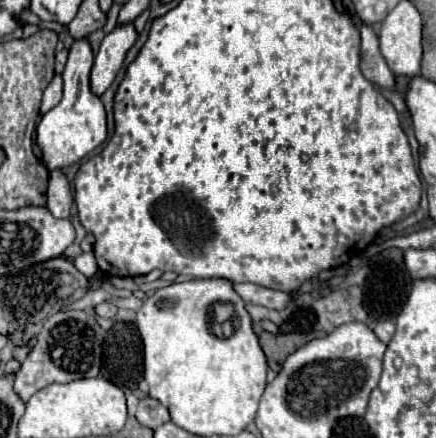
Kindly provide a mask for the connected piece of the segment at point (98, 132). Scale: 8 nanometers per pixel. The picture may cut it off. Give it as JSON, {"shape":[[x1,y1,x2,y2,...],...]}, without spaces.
{"shape":[[86,39,76,41,70,47,68,63,62,73,64,79,64,97,62,101,50,109,36,127,36,143,40,145,44,153,44,163,48,169,62,169,76,161,80,161,84,155,88,155,92,149,102,145,108,137,108,125,106,125,106,109,98,95,90,89,90,69,94,63,92,49]]}

